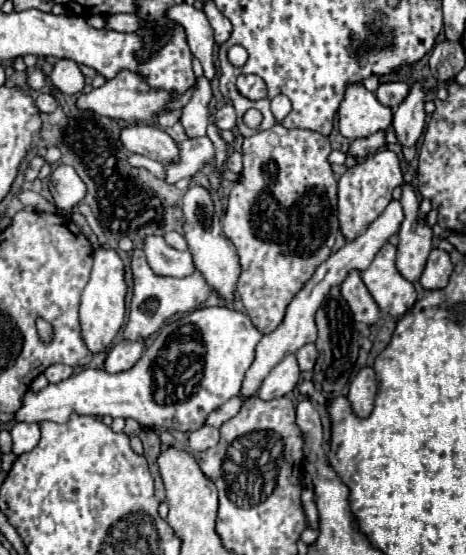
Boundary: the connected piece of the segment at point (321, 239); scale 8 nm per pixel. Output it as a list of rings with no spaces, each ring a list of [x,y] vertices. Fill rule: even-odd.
[[[282,124],[244,138],[244,170],[228,194],[222,224],[240,258],[236,290],[254,326],[264,334],[282,324],[286,306],[332,254],[340,224],[338,182],[328,162],[330,152],[326,136],[288,130]]]

